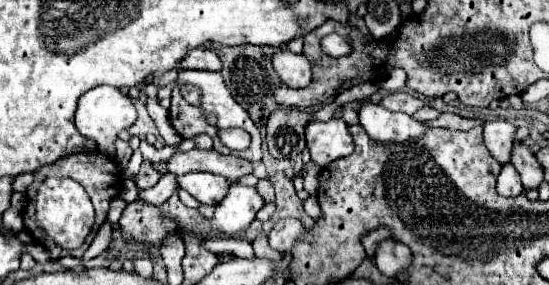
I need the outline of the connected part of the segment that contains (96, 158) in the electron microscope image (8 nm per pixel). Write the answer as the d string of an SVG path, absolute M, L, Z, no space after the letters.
M74 153L74 155L68 155L68 157L62 157L60 161L56 161L54 165L44 165L40 167L40 171L34 171L34 181L32 185L28 187L26 191L26 197L28 197L28 205L24 209L24 223L26 227L30 229L32 235L36 235L40 239L40 243L56 257L58 253L58 245L54 245L52 241L48 241L48 237L42 233L42 229L38 229L38 223L34 221L34 213L36 213L36 191L40 187L40 183L48 177L48 175L58 175L58 177L70 177L74 181L78 181L86 193L90 195L90 201L94 203L94 209L98 209L98 225L102 225L106 221L106 215L108 215L108 205L114 197L118 197L120 193L120 173L118 173L118 165L110 159L110 157L104 157L102 153Z

